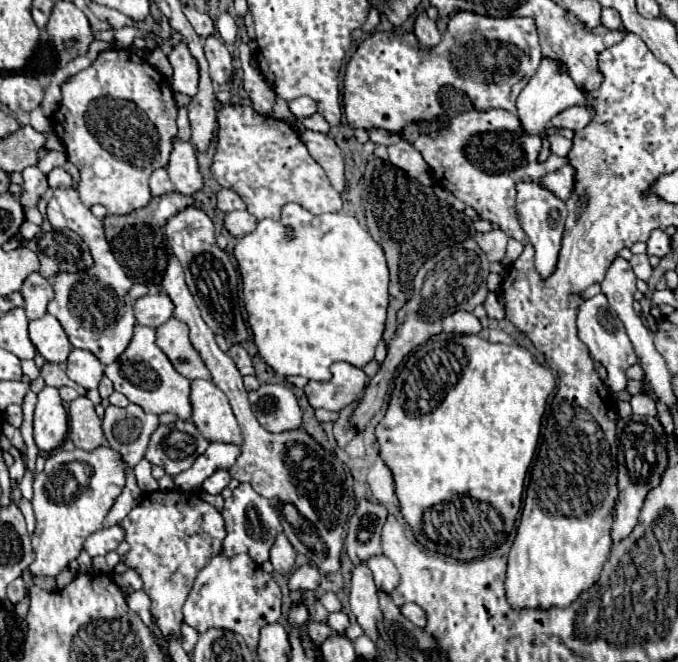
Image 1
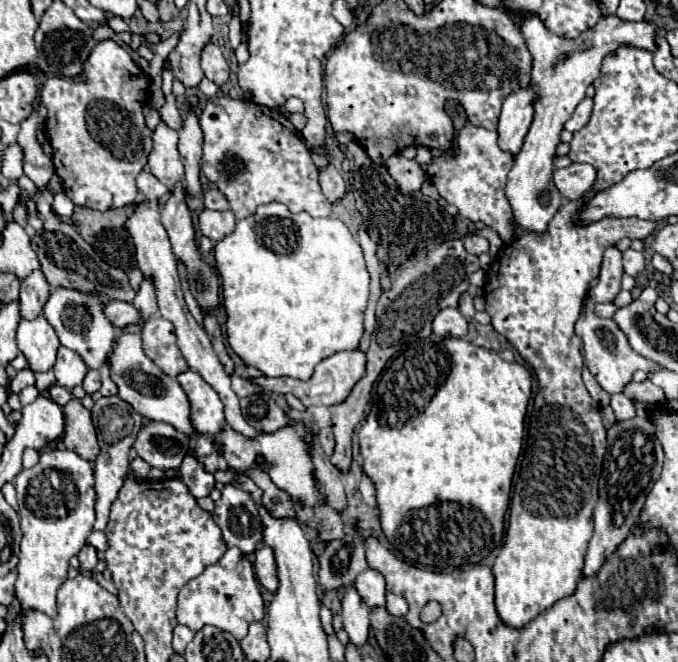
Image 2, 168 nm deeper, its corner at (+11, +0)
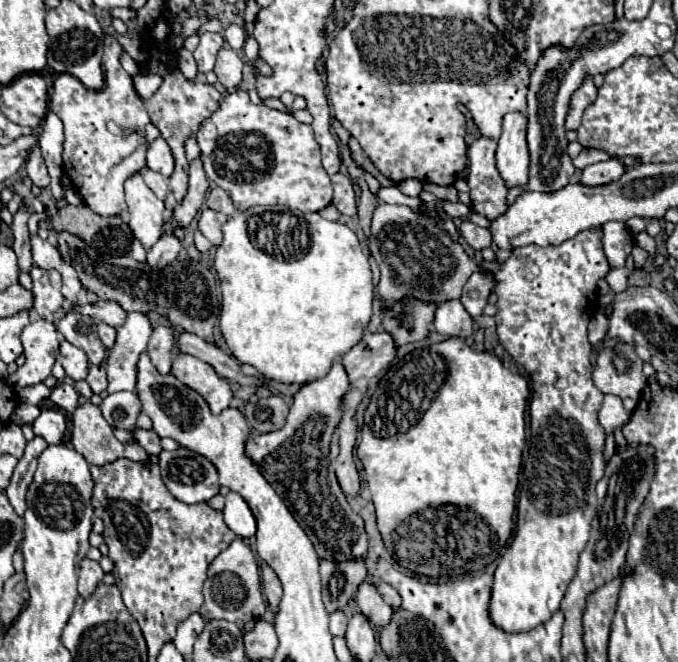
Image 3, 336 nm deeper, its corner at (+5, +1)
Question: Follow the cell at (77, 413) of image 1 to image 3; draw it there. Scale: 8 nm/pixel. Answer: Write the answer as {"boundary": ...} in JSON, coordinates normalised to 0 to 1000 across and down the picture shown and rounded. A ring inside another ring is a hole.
{"boundary":[[[125,607],[108,622],[108,677],[140,704],[170,698],[173,692],[190,692],[199,698],[220,695],[217,683],[202,671],[181,671],[170,662],[161,637],[152,631],[146,613]]]}

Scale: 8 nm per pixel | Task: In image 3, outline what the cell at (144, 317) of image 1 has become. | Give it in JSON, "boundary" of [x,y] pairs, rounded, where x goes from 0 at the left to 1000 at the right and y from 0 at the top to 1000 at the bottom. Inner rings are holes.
{"boundary":[[[146,453],[140,459],[131,459],[131,456],[108,459],[108,462],[102,462],[102,468],[111,468],[117,474],[128,474],[131,480],[137,480],[140,489],[155,486],[155,489],[161,489],[167,495],[178,492],[184,486],[184,480],[187,480],[181,465],[176,459],[170,459],[170,456],[161,456],[161,453]]]}

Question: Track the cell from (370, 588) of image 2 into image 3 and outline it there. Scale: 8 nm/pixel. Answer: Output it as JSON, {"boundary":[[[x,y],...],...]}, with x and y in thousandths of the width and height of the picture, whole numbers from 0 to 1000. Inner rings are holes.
{"boundary":[[[535,879],[529,885],[529,894],[527,894],[524,909],[527,909],[527,915],[532,918],[532,924],[544,934],[544,940],[553,949],[571,946],[571,940],[580,931],[580,918],[574,912],[568,912],[568,906],[556,897],[550,879]]]}

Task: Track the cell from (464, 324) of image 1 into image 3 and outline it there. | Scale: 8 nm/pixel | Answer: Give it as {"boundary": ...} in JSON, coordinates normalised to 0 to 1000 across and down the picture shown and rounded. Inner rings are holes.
{"boundary":[[[677,453],[656,456],[642,468],[639,477],[642,498],[656,508],[674,508],[674,511],[689,511],[701,502],[698,495],[698,480],[689,474],[683,459]]]}

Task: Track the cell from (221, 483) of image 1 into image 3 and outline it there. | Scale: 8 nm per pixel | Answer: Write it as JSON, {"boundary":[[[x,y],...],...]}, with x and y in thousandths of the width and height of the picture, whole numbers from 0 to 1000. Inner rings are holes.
{"boundary":[[[261,677],[235,686],[235,707],[246,740],[270,761],[305,758],[323,746],[317,704],[291,683]]]}

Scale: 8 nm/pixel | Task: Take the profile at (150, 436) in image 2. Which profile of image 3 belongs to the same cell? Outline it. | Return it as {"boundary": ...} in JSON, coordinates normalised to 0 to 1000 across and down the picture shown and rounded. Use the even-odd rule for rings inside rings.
{"boundary":[[[199,647],[196,662],[217,680],[217,686],[235,686],[237,683],[237,671],[235,671],[235,659],[226,650],[211,650],[211,647]]]}

